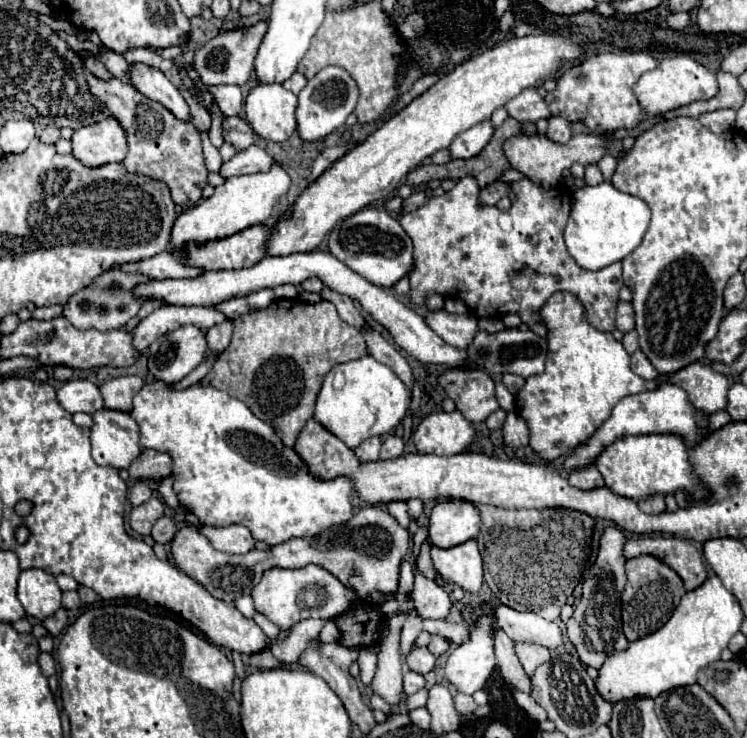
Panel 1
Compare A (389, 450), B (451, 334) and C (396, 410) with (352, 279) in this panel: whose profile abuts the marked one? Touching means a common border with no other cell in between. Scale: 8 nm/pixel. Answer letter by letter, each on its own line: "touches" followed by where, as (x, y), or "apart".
A: apart
B: touches (442, 338)
C: apart

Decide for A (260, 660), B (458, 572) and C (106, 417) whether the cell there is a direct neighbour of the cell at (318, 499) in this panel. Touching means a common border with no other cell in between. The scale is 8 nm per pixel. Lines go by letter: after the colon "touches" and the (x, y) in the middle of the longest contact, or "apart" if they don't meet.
A: apart
B: apart
C: touches (139, 430)

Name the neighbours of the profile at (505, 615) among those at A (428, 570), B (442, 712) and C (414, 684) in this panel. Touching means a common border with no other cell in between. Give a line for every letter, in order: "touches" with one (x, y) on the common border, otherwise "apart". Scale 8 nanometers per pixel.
A: apart
B: apart
C: apart

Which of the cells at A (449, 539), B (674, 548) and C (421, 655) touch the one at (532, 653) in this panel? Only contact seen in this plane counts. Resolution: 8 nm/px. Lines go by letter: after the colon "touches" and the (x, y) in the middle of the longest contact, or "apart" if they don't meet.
A: apart
B: apart
C: apart

